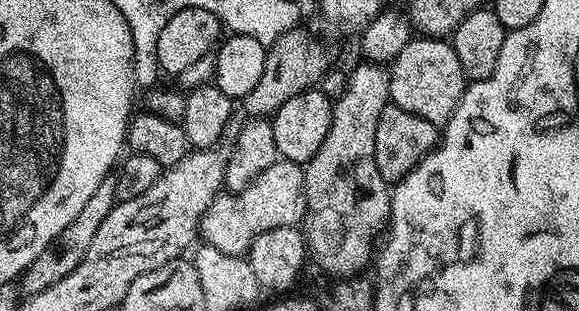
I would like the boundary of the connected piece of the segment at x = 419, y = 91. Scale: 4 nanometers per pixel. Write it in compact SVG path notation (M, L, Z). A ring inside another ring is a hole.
M413 37L390 64L391 102L406 109L406 113L418 113L418 117L426 117L426 121L437 125L447 123L464 95L465 86L458 53L454 53L451 42L440 37Z

